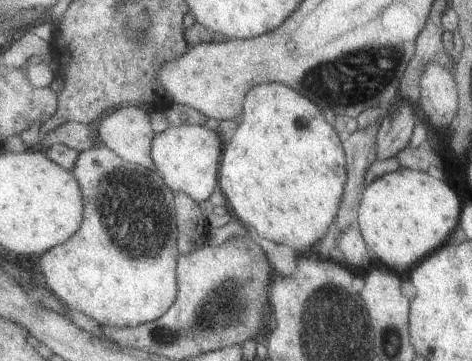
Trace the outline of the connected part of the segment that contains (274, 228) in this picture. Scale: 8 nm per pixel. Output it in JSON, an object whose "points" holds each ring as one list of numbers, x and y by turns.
{"points":[[259,85,247,95,237,133,229,139,227,145,229,147,223,153,223,169,219,181,229,199,229,211,233,217,241,219,247,227,255,227,263,239,275,241,279,245,289,245,299,255,311,255,321,239,329,233,329,227,335,223,335,219,339,219,339,211,343,209,349,185,349,161,345,143,341,143,335,125,323,117,323,109,289,85]]}

